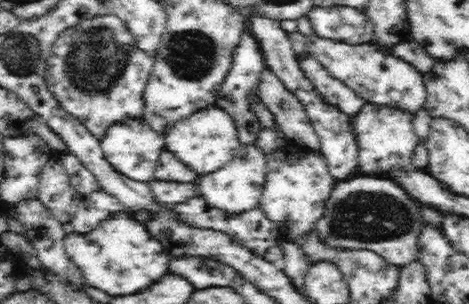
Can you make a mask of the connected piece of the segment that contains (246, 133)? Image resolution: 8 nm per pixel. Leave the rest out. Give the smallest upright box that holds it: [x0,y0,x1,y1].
[214,29,267,145]

